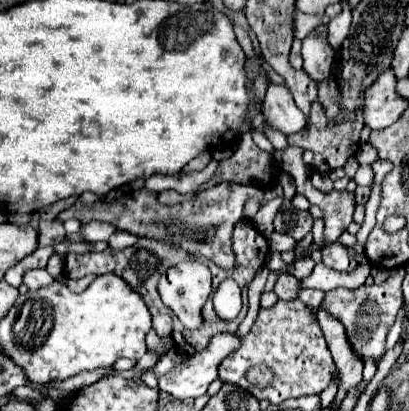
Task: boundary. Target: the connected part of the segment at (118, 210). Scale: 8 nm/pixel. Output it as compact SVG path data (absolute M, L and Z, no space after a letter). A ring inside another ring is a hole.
M219 183L207 191L195 193L191 199L179 203L179 205L159 205L157 193L141 189L131 191L121 199L115 199L111 203L97 201L93 205L75 203L73 207L61 212L55 220L64 223L67 219L75 218L81 221L81 225L99 219L105 223L111 223L117 229L125 229L139 237L151 237L169 241L173 245L181 245L185 251L193 255L201 255L211 259L221 269L233 269L235 267L235 253L232 249L231 235L233 225L243 219L245 201L249 197L259 197L259 203L263 203L263 191L253 185L237 185L237 183Z

